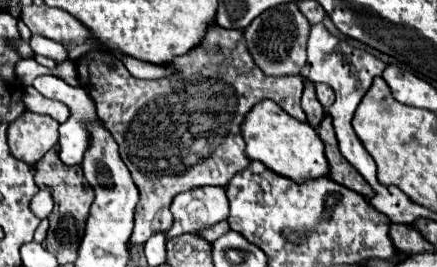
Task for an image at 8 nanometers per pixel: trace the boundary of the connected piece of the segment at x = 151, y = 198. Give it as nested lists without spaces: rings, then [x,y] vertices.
[[[218,23],[208,25],[204,39],[192,47],[186,55],[180,55],[170,63],[176,71],[174,75],[162,79],[142,81],[132,77],[120,59],[106,51],[88,51],[78,59],[80,85],[94,99],[96,111],[104,127],[112,133],[114,141],[120,147],[120,157],[132,173],[136,187],[140,189],[140,203],[136,207],[136,223],[130,243],[146,243],[150,235],[158,231],[168,231],[172,227],[170,203],[174,195],[202,185],[228,185],[230,177],[244,167],[250,159],[244,153],[244,141],[240,135],[240,123],[254,103],[268,97],[276,101],[286,113],[298,121],[306,121],[306,113],[300,107],[302,97],[302,77],[268,77],[264,75],[248,55],[248,49],[242,45],[242,31],[230,31],[218,27]]]

